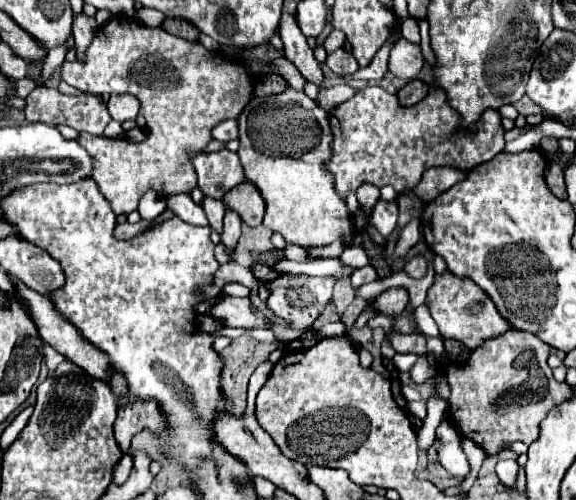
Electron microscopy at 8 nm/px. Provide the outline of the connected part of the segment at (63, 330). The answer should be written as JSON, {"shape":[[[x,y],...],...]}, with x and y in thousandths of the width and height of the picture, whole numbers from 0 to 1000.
{"shape":[[[28,562],[28,578],[35,578],[35,594],[42,594],[42,602],[49,602],[49,610],[56,610],[56,634],[63,634],[63,650],[66,650],[69,674],[83,690],[90,690],[101,706],[115,710],[125,726],[139,730],[153,750],[181,758],[188,714],[181,714],[181,706],[174,706],[174,698],[160,698],[160,690],[153,690],[153,682],[146,682],[139,674],[139,666],[132,666],[132,654],[118,650],[118,642],[111,642],[104,634],[104,626],[97,626],[97,618],[90,618],[90,602],[83,602],[83,594],[69,590],[69,586],[63,586],[56,578],[42,578],[42,570],[35,570],[35,562]]]}

